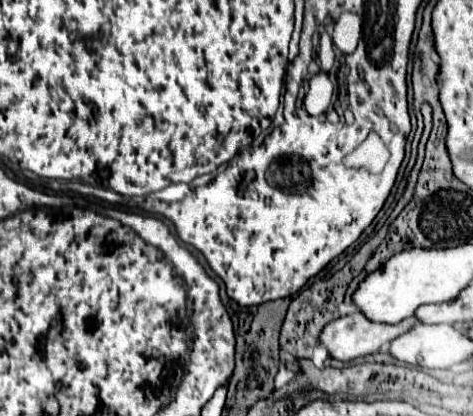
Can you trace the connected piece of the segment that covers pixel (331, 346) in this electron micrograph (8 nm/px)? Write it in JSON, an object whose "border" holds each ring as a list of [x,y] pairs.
{"border":[[[354,312],[354,314],[340,316],[338,320],[330,322],[322,330],[320,342],[328,348],[330,356],[334,356],[336,360],[348,362],[348,360],[354,360],[354,358],[360,358],[360,356],[368,356],[368,354],[374,354],[374,352],[380,352],[380,350],[388,348],[390,340],[394,340],[396,336],[402,336],[402,332],[410,330],[414,324],[420,324],[420,320],[416,316],[410,316],[410,320],[404,320],[402,324],[390,326],[390,324],[378,324],[378,322],[366,320],[366,316],[362,316],[362,312]]]}

